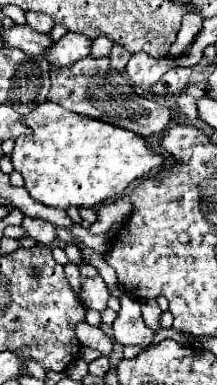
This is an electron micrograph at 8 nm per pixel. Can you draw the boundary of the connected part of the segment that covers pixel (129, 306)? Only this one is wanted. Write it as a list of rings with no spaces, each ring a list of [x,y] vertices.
[[[122,295],[120,297],[122,309],[118,311],[116,321],[112,323],[114,339],[120,345],[148,345],[154,337],[154,333],[146,327],[142,313],[140,313],[140,303],[134,297]]]

